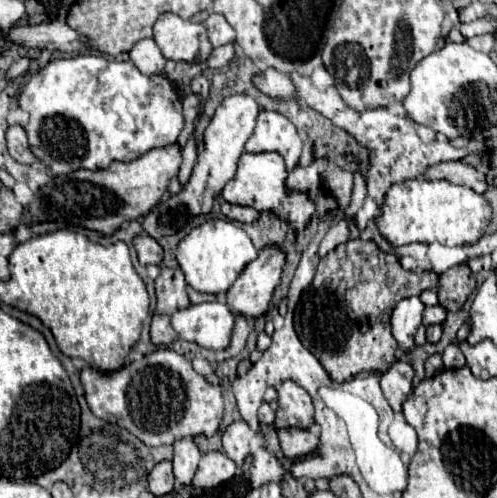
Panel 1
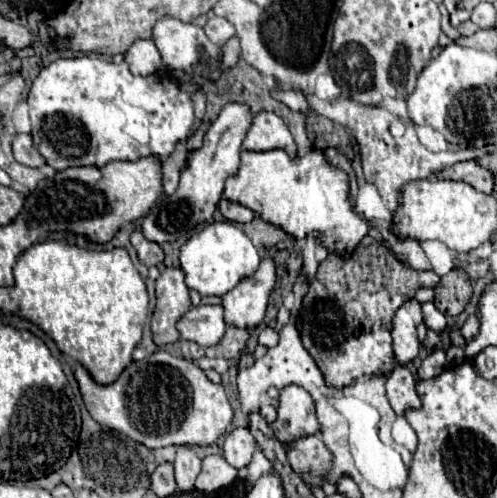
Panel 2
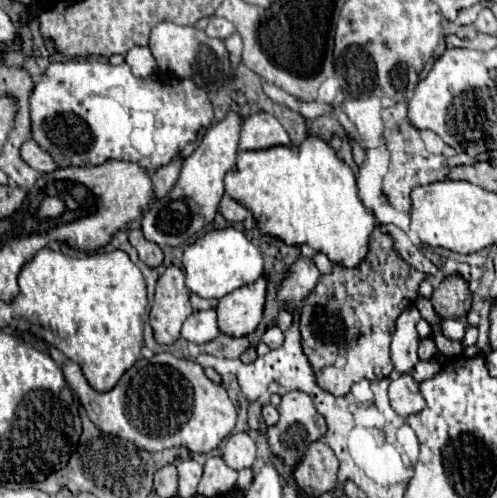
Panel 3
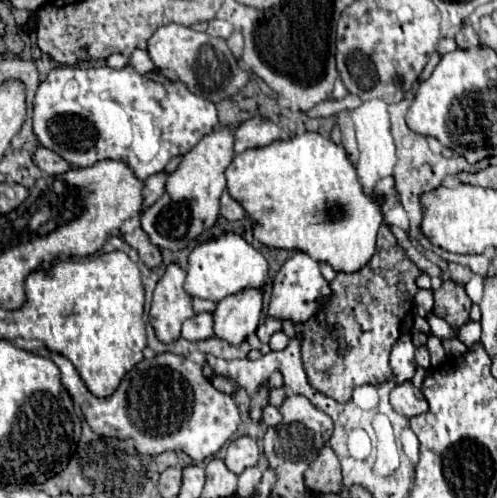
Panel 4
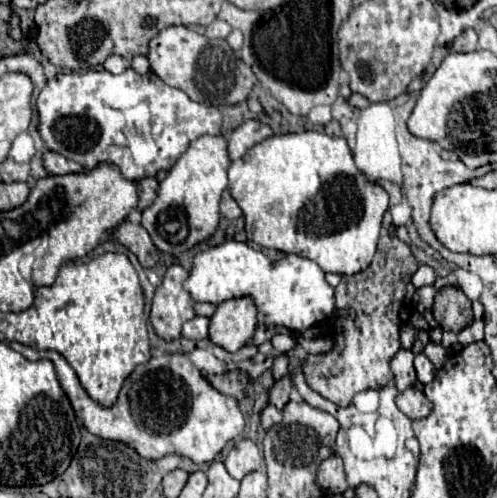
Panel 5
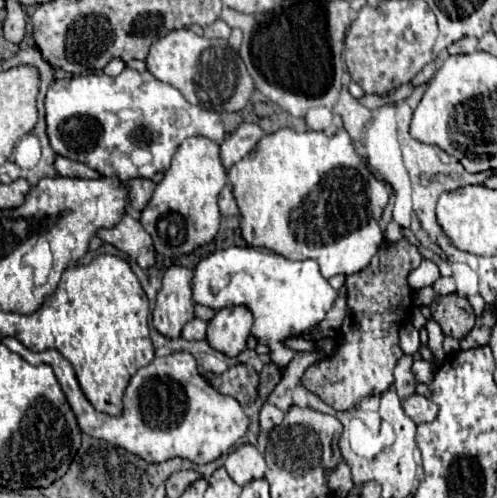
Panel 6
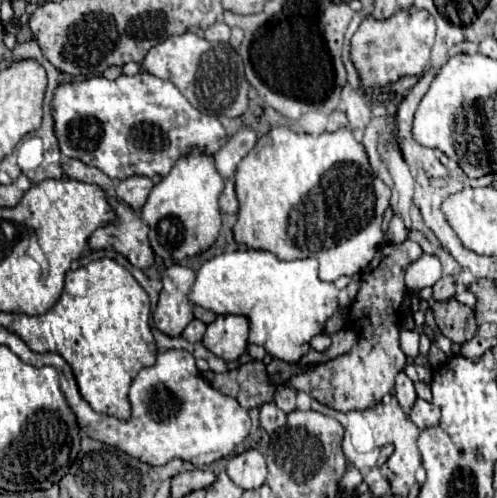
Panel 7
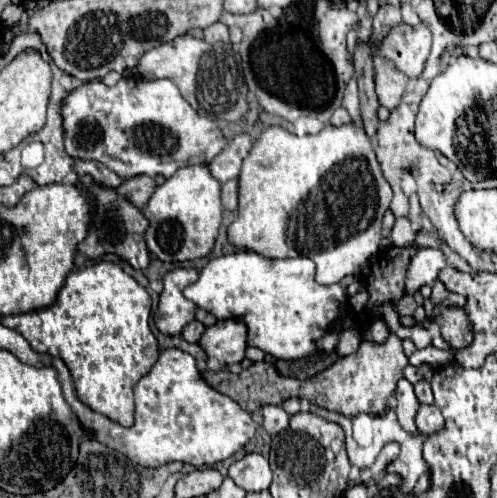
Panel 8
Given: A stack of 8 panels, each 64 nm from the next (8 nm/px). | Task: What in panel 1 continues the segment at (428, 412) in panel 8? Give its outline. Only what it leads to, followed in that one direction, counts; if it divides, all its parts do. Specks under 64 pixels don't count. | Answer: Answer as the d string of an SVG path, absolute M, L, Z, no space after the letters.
M396 360L384 374L380 374L380 388L394 412L400 412L402 402L410 396L412 376L414 376L412 366L402 360Z

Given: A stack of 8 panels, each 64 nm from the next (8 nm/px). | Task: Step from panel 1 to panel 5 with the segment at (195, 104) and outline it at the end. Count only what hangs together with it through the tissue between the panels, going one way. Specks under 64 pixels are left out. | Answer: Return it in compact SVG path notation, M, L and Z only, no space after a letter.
M156 178L138 180L138 198L140 198L138 210L140 210L140 212L146 210L146 208L154 202L156 194L158 194L158 180L156 180Z

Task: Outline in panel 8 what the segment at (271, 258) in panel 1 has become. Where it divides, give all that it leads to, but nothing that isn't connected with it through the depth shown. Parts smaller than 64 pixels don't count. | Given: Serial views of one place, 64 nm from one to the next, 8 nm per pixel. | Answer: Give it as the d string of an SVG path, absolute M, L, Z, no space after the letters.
M238 318L218 320L214 326L206 328L200 346L210 358L222 364L240 364L246 356L246 324Z

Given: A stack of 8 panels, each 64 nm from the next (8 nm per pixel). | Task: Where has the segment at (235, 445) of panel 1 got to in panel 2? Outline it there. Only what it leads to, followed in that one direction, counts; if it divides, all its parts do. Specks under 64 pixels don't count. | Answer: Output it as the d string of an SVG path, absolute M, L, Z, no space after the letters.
M234 428L224 440L224 458L234 468L248 466L254 452L254 436L248 428Z

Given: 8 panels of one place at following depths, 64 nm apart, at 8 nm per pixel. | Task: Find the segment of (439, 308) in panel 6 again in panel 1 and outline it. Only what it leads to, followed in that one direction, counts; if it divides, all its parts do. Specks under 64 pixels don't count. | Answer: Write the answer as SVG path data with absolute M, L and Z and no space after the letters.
M458 264L454 268L448 268L444 274L440 274L440 286L438 286L440 306L450 312L460 310L474 288L476 288L476 278L468 268L468 264Z

